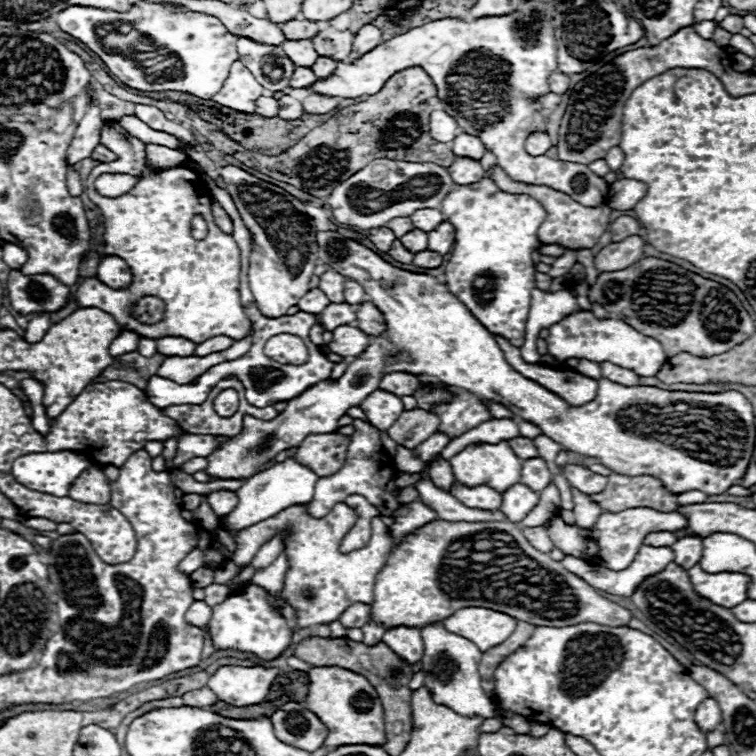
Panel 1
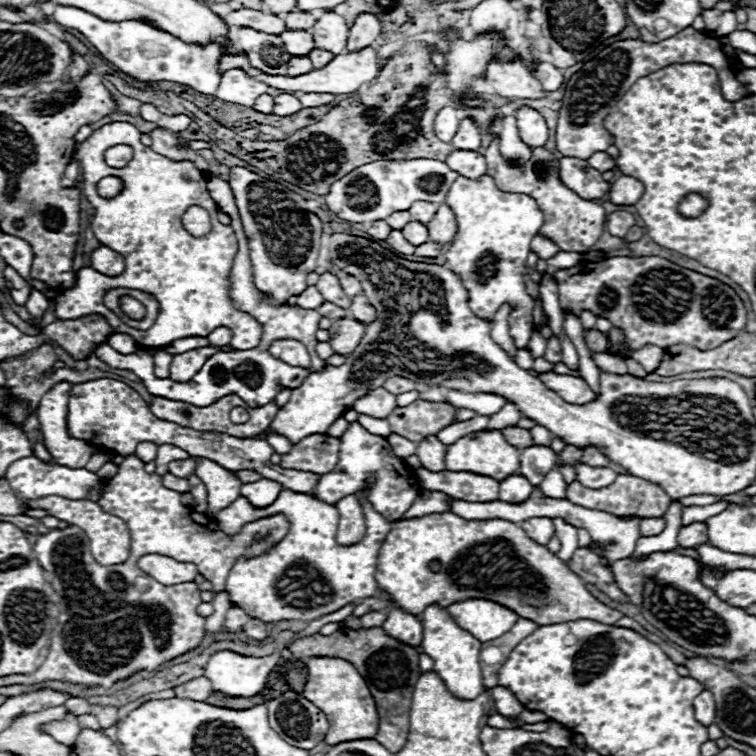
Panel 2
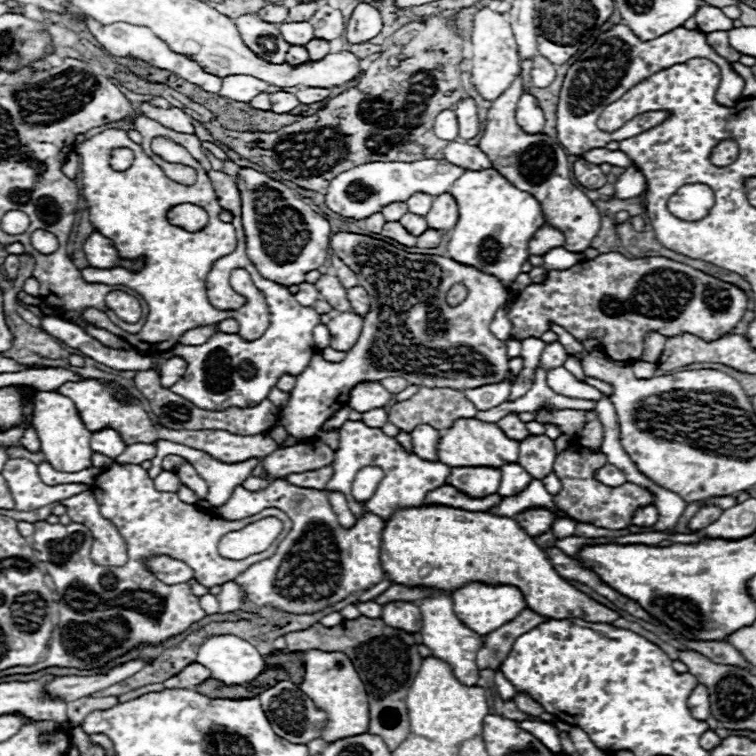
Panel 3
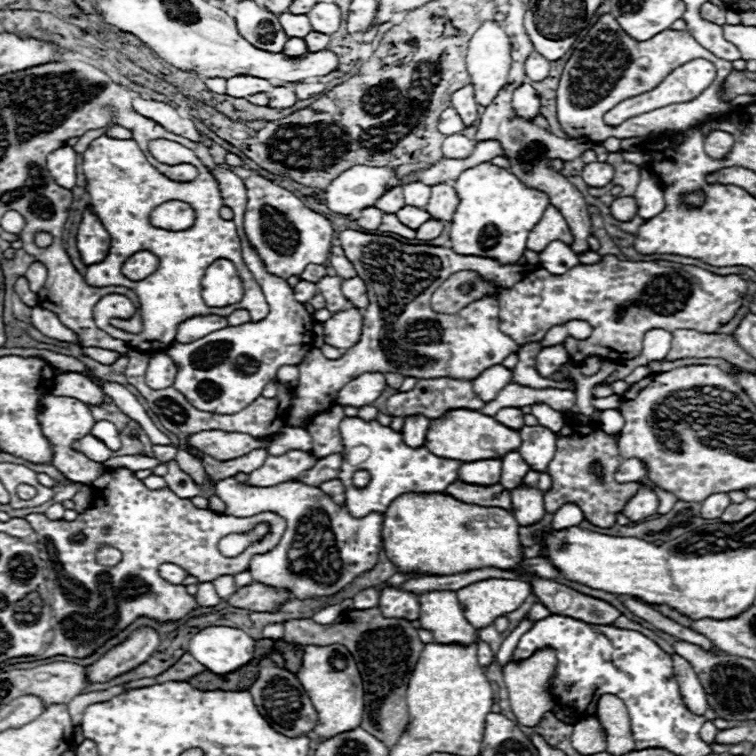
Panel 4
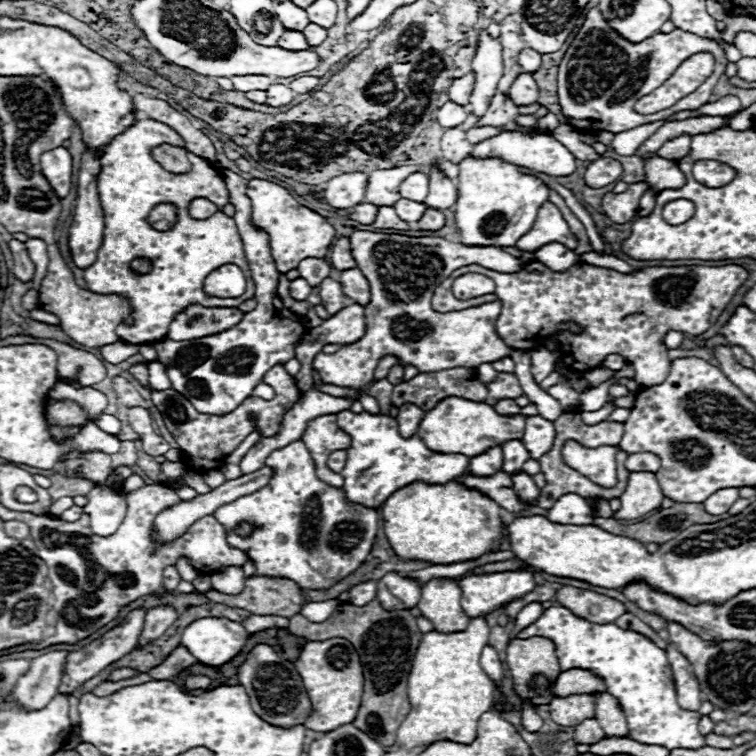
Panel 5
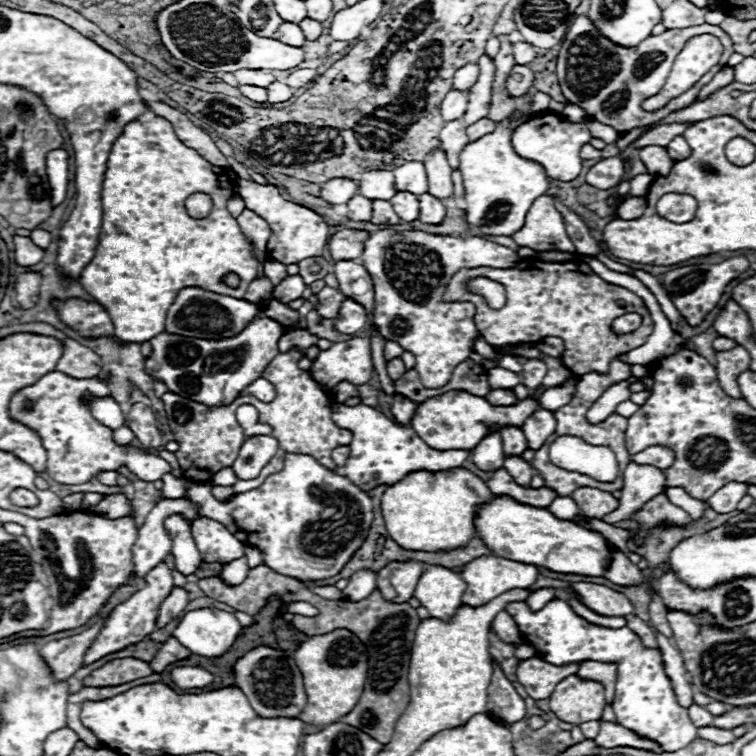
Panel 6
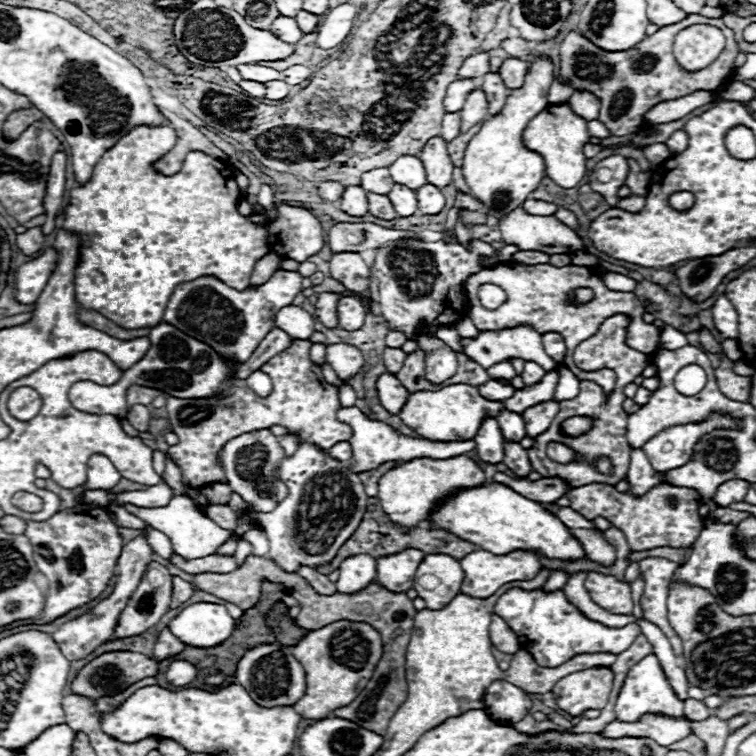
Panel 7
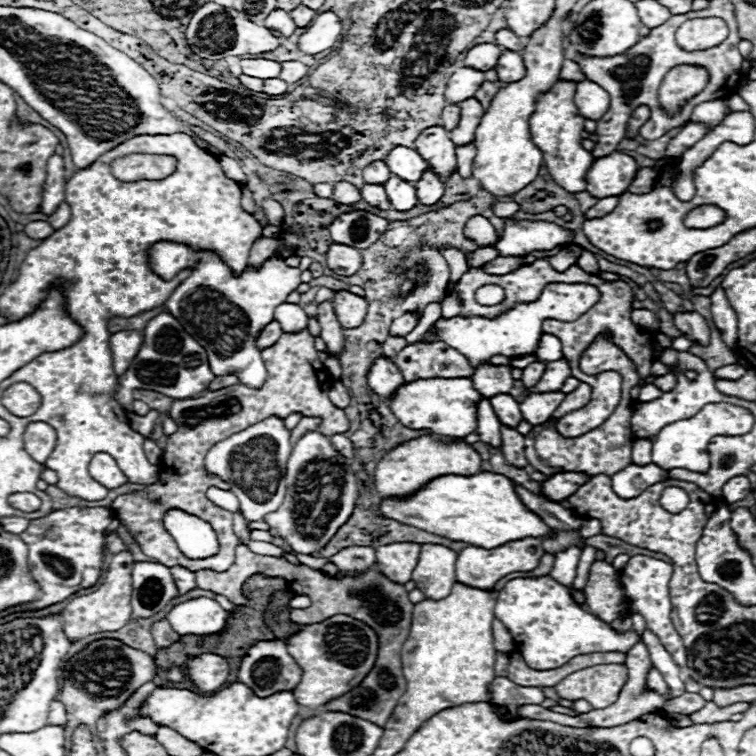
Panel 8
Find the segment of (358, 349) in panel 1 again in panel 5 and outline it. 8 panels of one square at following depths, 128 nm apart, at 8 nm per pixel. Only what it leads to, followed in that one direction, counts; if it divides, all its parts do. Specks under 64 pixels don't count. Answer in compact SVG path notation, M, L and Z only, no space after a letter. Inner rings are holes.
M350 304L324 320L318 328L306 332L304 340L296 348L296 358L300 360L301 369L295 379L302 393L314 385L312 358L326 344L352 344L364 334L364 306Z

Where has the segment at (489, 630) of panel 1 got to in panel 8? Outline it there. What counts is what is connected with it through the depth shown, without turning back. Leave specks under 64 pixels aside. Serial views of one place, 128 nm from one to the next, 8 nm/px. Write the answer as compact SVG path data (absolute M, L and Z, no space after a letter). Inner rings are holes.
M526 538L526 540L516 540L516 542L508 542L500 548L494 550L486 550L486 548L478 548L478 546L468 546L458 554L456 560L456 578L458 582L472 586L472 588L480 588L480 590L492 590L494 584L512 574L512 572L530 572L538 566L540 558L544 556L542 550L542 540L540 538Z

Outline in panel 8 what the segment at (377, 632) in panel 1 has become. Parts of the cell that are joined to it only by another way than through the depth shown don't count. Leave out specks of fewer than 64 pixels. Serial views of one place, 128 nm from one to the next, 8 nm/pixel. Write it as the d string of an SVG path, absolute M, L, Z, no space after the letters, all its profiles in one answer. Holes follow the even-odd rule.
M350 546L334 554L330 562L338 566L338 578L346 578L346 576L360 574L366 568L372 568L376 562L376 554L374 548L370 546Z

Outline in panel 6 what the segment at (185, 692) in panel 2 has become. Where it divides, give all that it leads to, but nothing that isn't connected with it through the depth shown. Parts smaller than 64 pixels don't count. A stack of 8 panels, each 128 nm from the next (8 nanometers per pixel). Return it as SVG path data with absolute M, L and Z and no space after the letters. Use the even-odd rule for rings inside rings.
M170 638L170 640L158 650L158 654L154 656L154 660L150 662L150 668L154 668L154 672L160 674L160 672L166 670L166 666L170 666L170 664L174 664L174 662L178 662L178 660L184 660L186 656L190 656L190 650L184 648L176 638Z

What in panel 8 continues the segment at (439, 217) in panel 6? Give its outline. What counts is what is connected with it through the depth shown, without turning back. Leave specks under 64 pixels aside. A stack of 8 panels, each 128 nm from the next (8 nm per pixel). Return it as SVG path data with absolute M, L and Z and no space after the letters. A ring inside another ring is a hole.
M430 168L424 172L422 180L418 180L414 184L414 188L416 188L420 204L424 204L424 206L432 206L444 196L444 184Z

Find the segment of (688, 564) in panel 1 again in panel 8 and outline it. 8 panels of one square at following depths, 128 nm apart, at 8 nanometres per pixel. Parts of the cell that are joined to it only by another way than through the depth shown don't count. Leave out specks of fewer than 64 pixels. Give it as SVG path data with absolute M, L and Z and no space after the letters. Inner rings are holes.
M736 476L732 480L728 480L726 486L722 486L722 498L732 504L738 502L742 498L746 498L750 494L750 480L746 476Z

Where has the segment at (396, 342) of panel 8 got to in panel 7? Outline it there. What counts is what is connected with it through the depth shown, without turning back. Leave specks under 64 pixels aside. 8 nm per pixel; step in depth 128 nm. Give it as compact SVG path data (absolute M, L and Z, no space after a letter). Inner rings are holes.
M386 348L386 350L384 350L386 370L388 370L390 374L398 374L400 368L402 368L404 358L406 358L406 354L404 354L400 348Z

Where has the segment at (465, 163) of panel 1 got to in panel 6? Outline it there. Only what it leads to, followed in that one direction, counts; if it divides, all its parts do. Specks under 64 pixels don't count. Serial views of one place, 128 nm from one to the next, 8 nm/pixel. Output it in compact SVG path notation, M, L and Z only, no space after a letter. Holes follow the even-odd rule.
M460 120L446 122L446 126L440 132L440 148L446 152L448 164L452 168L458 168L458 156L466 144L468 144L468 136L464 132L462 122Z

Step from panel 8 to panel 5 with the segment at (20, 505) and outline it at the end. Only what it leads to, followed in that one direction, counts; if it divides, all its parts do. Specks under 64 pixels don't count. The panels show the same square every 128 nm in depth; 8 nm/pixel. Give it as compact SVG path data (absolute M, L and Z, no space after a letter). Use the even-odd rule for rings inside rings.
M18 486L18 488L14 490L14 498L16 498L18 502L30 504L30 502L36 502L36 492L34 492L32 488L28 488L28 486Z

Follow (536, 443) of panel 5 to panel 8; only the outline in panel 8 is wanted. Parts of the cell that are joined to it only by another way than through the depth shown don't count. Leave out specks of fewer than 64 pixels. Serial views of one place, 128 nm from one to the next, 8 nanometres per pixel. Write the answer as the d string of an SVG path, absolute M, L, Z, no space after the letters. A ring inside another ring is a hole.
M546 392L546 394L530 394L526 396L526 400L520 402L520 410L524 420L534 426L534 424L544 424L546 420L550 420L550 416L554 414L554 410L560 406L560 402L564 400L566 394L558 392Z

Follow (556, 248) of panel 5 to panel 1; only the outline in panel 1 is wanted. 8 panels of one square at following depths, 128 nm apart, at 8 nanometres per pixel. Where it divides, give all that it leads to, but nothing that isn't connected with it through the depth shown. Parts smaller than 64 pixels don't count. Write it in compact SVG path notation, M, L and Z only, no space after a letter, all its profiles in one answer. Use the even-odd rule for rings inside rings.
M566 250L560 258L556 258L556 262L550 268L550 276L562 276L564 272L570 272L570 268L576 264L576 252L574 250Z

